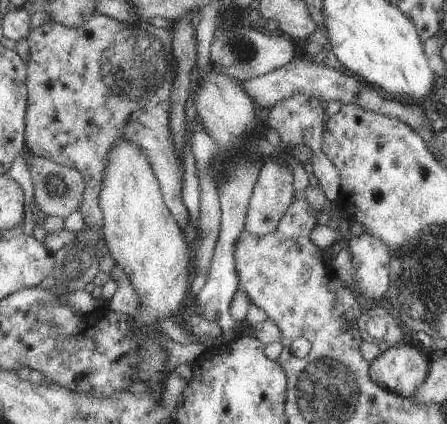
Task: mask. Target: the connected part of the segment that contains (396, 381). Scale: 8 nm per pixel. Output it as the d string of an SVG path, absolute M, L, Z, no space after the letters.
M414 341L390 345L370 360L372 383L398 397L410 397L424 382L430 362Z

